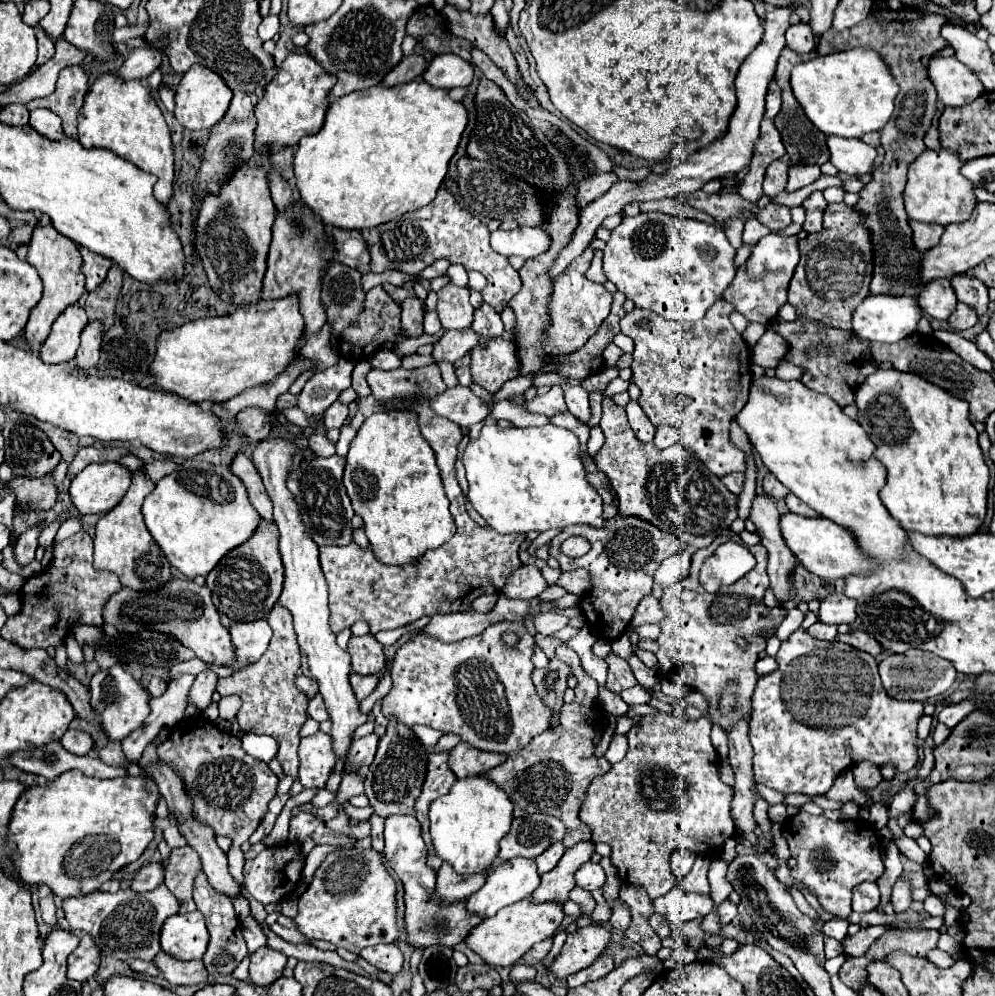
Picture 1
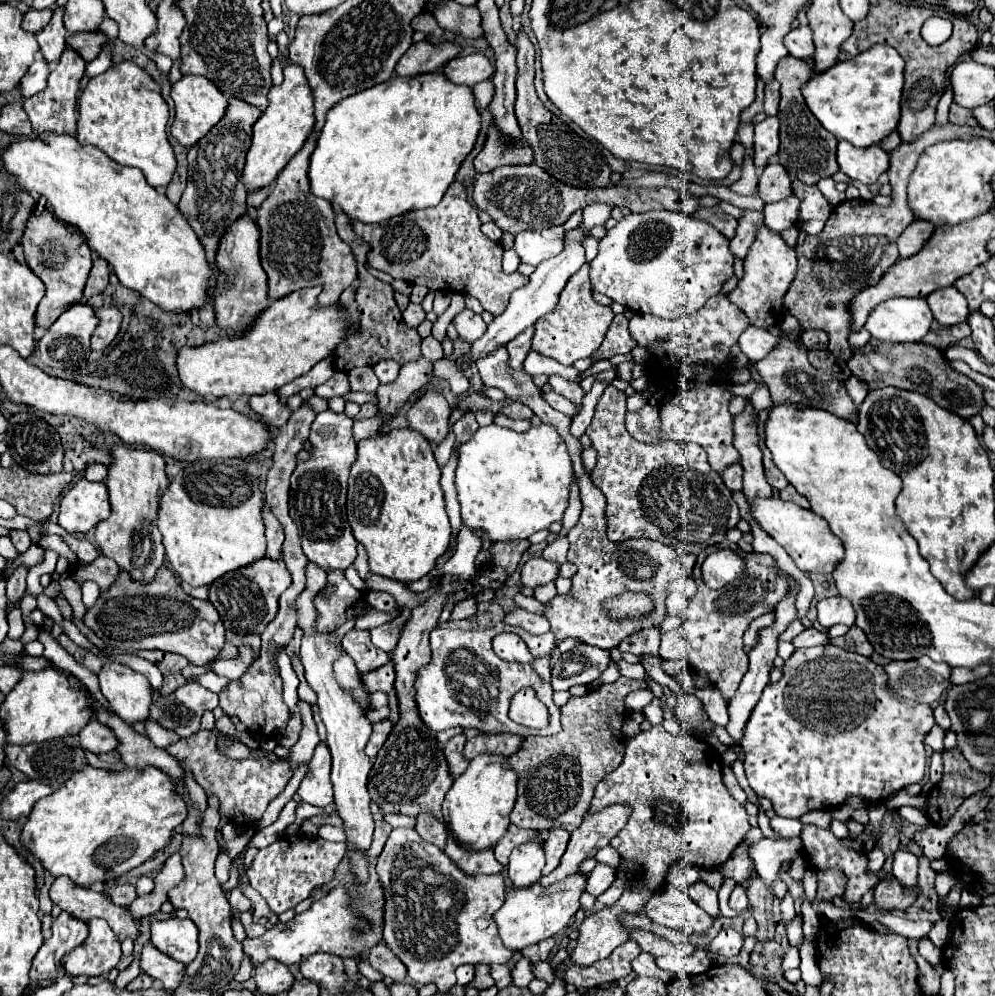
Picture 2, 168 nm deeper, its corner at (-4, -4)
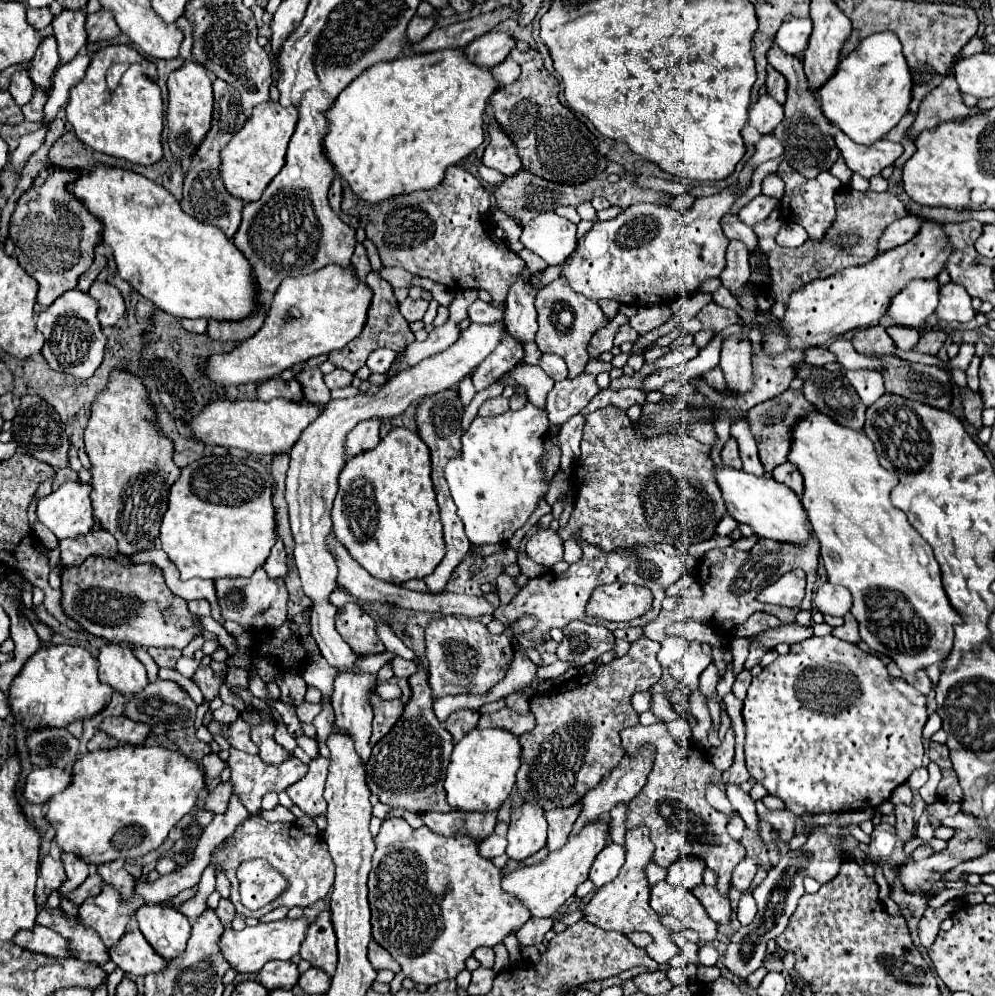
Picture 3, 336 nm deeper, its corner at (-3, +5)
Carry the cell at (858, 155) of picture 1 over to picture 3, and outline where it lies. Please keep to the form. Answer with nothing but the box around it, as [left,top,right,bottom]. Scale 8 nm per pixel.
[834,131,904,179]

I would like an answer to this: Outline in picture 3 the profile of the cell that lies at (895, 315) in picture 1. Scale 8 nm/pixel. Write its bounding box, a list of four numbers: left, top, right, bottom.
[886,279,938,329]

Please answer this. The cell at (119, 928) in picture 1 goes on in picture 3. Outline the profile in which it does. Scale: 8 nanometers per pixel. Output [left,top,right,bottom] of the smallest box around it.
[40,855,66,891]

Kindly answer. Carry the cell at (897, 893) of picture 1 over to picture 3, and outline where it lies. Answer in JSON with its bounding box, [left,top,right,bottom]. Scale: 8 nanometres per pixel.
[894,807,914,843]

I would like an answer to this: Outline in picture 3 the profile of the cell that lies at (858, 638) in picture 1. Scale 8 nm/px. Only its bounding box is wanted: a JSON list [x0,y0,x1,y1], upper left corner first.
[832,613,860,645]

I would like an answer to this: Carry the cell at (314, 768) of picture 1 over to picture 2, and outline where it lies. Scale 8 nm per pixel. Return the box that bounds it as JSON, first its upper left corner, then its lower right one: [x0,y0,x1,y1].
[297,744,333,808]

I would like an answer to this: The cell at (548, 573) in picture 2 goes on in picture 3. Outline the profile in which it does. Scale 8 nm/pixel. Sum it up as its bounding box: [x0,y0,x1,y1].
[526,529,562,567]

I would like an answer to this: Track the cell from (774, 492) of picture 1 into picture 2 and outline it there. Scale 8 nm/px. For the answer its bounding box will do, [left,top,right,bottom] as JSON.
[761,446,789,490]

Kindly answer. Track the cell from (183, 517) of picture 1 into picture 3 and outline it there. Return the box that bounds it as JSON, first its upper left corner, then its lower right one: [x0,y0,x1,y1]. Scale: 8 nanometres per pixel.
[160,455,276,579]

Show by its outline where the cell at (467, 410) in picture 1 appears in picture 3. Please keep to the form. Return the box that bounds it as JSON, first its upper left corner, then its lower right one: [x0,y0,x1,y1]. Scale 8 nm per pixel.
[546,373,600,433]

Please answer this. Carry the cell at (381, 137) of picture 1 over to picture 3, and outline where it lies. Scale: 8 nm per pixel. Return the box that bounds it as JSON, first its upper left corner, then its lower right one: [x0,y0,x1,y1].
[324,31,514,205]

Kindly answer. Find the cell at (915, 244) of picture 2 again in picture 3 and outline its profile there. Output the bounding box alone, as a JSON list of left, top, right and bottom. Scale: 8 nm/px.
[880,215,922,251]

